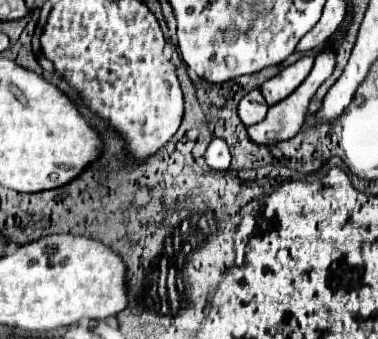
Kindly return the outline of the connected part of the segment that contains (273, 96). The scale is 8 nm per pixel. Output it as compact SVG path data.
M302 57L300 61L296 61L294 65L282 69L276 77L268 79L262 87L260 93L264 95L268 105L276 105L278 101L286 99L290 93L294 93L294 89L308 77L310 69L312 69L314 59L312 57Z

